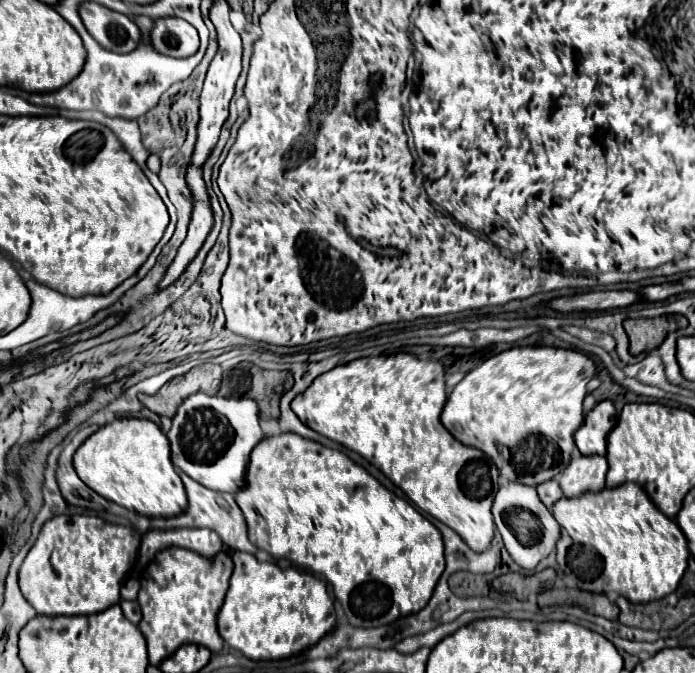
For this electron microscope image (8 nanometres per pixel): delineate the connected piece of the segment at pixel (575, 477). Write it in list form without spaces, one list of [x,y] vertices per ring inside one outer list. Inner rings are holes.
[[[574,455],[558,477],[558,483],[564,497],[576,497],[584,491],[600,491],[604,487],[606,471],[608,463],[602,455]]]

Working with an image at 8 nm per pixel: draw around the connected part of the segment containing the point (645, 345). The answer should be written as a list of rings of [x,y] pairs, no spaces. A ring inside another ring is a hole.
[[[654,317],[654,319],[624,319],[624,331],[630,339],[630,353],[640,355],[656,349],[668,331],[674,329],[668,317]]]

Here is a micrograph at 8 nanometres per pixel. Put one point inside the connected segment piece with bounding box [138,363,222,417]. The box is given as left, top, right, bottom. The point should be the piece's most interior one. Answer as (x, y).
(206, 377)

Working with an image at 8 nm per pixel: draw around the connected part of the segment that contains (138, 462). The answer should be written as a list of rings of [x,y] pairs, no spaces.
[[[116,419],[92,433],[74,455],[78,477],[104,499],[138,511],[146,517],[174,517],[186,505],[184,485],[170,461],[170,445],[166,435],[148,419]]]

